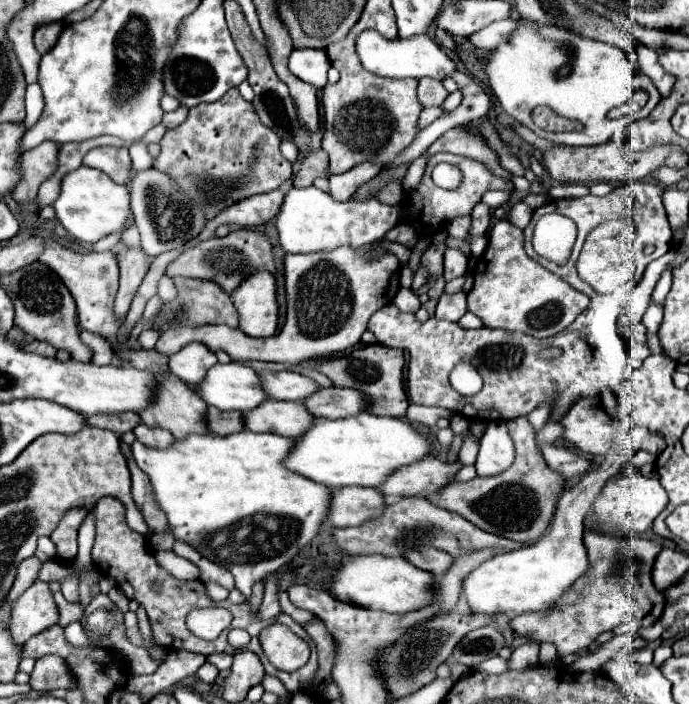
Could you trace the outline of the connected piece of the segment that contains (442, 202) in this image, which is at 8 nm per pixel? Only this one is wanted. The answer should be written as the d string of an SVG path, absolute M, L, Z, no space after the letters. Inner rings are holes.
M437 153L435 157L431 157L431 159L427 161L427 169L425 169L425 175L423 175L419 187L409 195L409 199L411 199L409 205L411 205L411 207L405 207L405 209L403 209L403 213L405 213L403 221L409 223L409 225L413 225L413 227L417 227L417 233L419 233L419 235L437 233L437 231L441 231L441 229L447 225L445 221L451 221L453 217L469 215L471 209L481 201L483 193L489 191L489 189L501 189L501 191L511 193L511 191L513 191L513 183L511 183L511 181L505 181L505 179L501 179L501 177L497 177L497 175L493 175L493 173L489 171L489 167L487 167L485 163L481 163L481 161L475 161L475 159L469 159L469 157L461 157L461 155ZM441 161L447 161L447 163L451 163L451 165L457 165L457 167L463 171L463 181L461 181L461 185L459 185L457 189L445 190L437 187L437 185L433 183L433 179L431 179L431 169L433 169L437 163L441 163Z

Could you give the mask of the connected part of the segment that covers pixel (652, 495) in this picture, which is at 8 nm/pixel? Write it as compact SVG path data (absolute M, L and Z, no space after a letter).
M641 473L615 477L605 483L593 505L593 517L597 519L597 533L613 537L621 537L625 533L641 535L651 527L651 523L667 507L667 503L669 503L667 493L657 479L647 479Z

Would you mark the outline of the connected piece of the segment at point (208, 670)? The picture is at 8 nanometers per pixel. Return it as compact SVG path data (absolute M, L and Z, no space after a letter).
M205 663L205 665L199 667L199 671L197 671L195 675L197 675L201 681L205 681L205 683L213 683L215 677L217 677L217 673L219 673L219 671L217 671L211 663Z

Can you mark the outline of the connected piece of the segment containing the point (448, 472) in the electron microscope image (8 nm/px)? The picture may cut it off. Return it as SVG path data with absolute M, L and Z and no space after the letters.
M427 455L411 465L405 465L397 471L393 471L385 483L381 483L377 489L383 495L431 495L439 491L443 485L447 485L449 477L455 477L455 473L461 469L459 463L443 463L435 459L433 455Z

